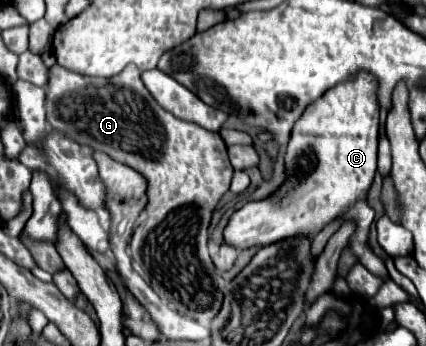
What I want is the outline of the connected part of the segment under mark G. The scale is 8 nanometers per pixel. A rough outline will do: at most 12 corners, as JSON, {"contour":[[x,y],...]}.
{"contour":[[51,66],[47,124],[147,180],[129,244],[165,306],[207,326],[207,252],[233,166],[137,66]]}

